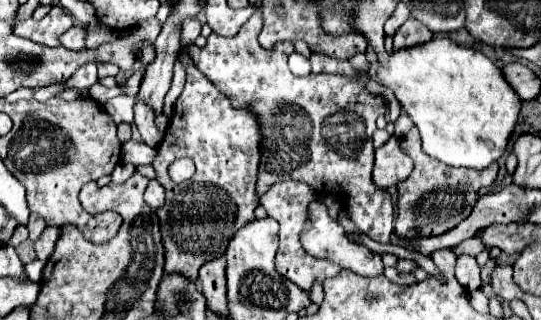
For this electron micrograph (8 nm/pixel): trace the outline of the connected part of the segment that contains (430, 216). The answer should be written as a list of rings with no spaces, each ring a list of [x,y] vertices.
[[[413,127],[403,139],[401,139],[403,151],[413,159],[415,169],[413,173],[397,185],[399,199],[397,199],[397,217],[395,217],[395,235],[401,241],[411,241],[419,237],[429,235],[443,235],[449,229],[457,227],[473,209],[473,203],[477,201],[477,191],[481,187],[487,187],[497,177],[497,163],[483,171],[471,171],[471,169],[457,169],[449,167],[445,163],[439,163],[437,159],[431,159],[421,149],[421,137],[419,131]]]

